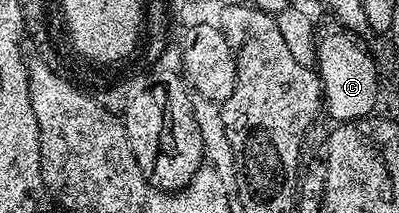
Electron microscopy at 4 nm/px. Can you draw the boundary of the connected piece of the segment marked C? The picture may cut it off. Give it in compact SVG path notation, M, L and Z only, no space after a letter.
M337 33L321 37L317 45L316 70L329 117L348 123L350 120L365 119L373 113L374 102L379 96L380 75L375 59L367 49L362 50L347 33Z

